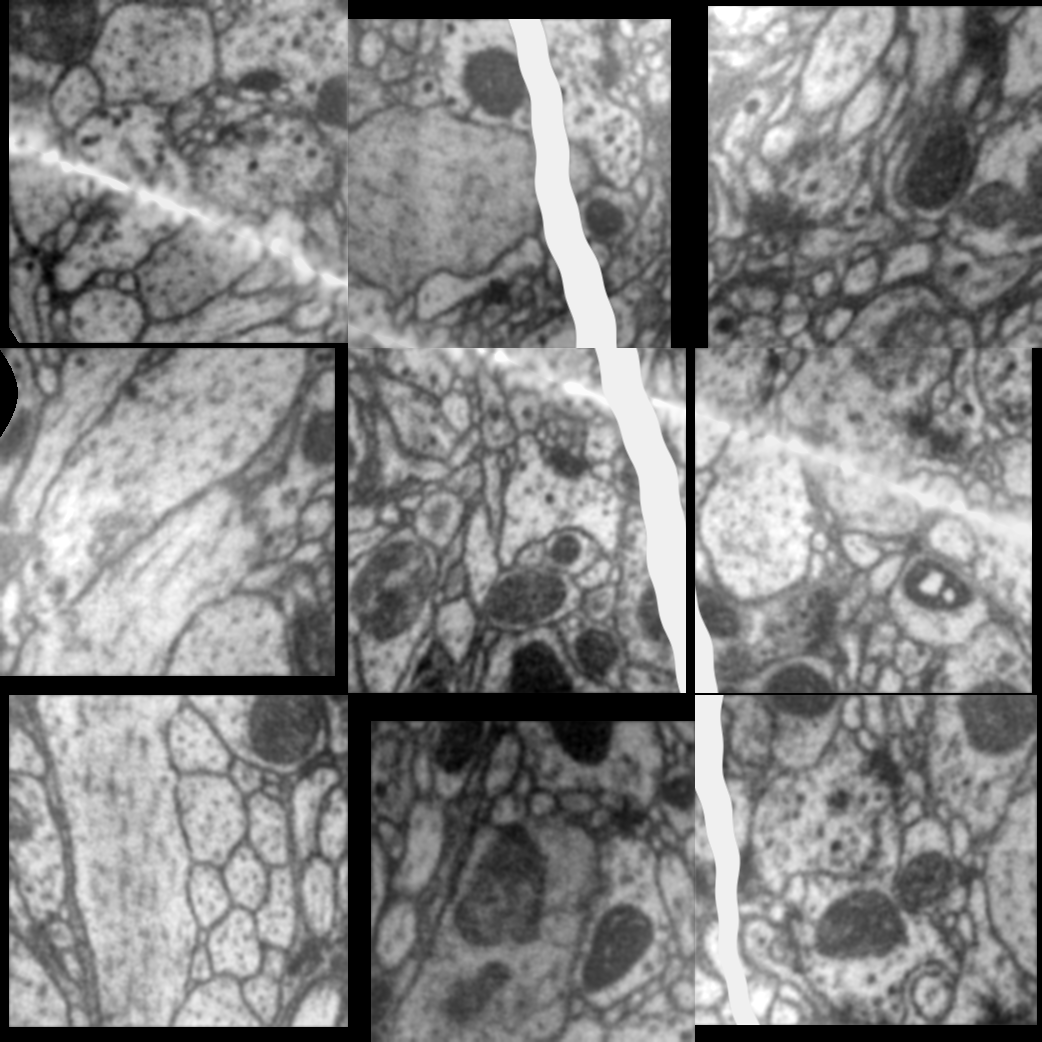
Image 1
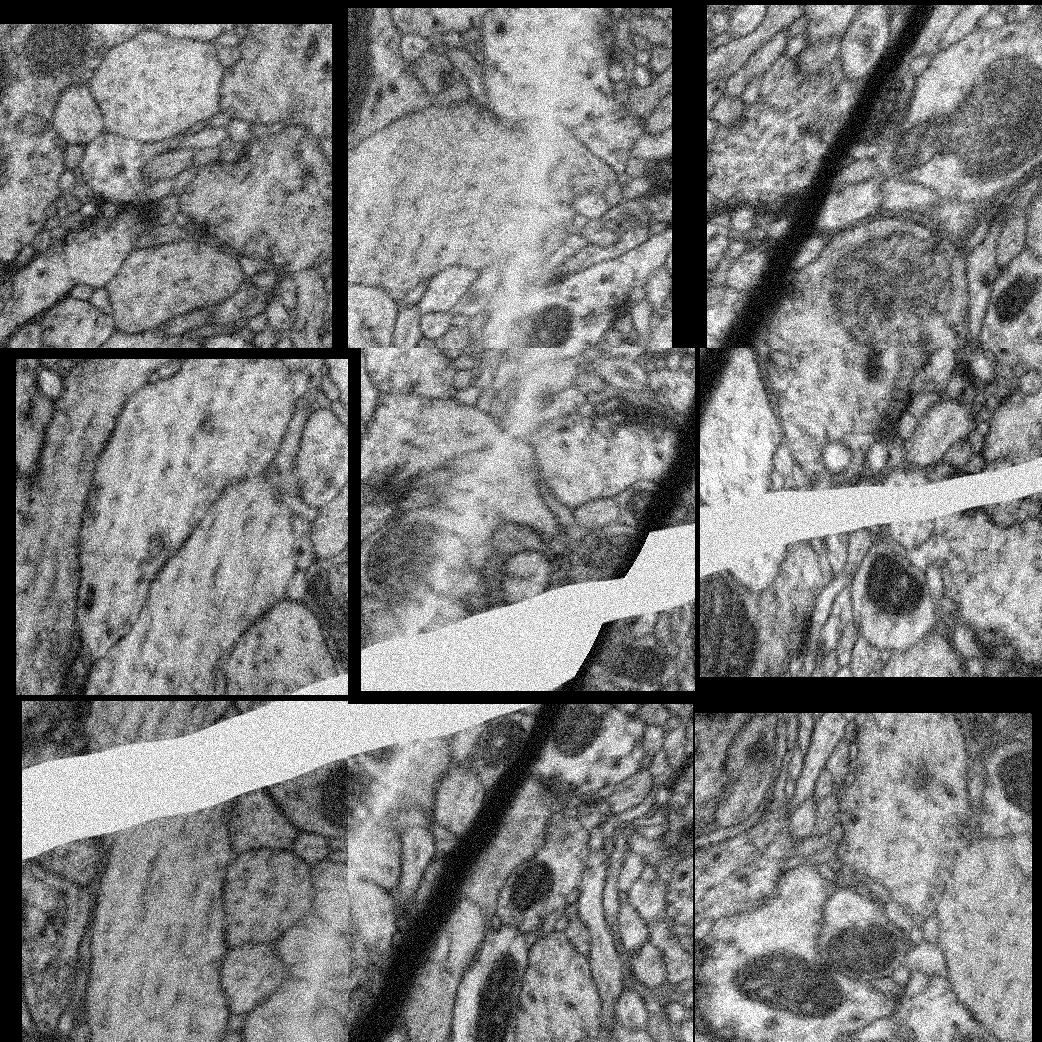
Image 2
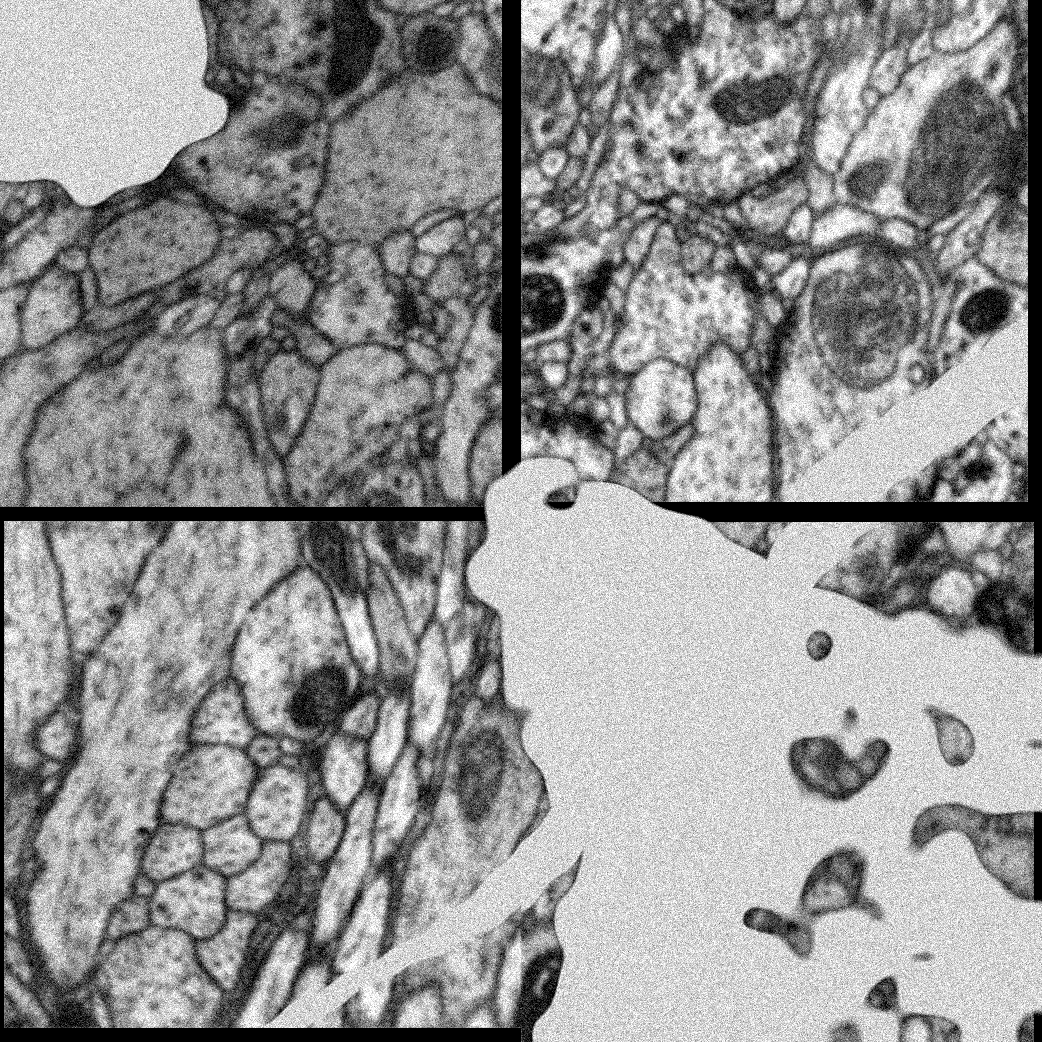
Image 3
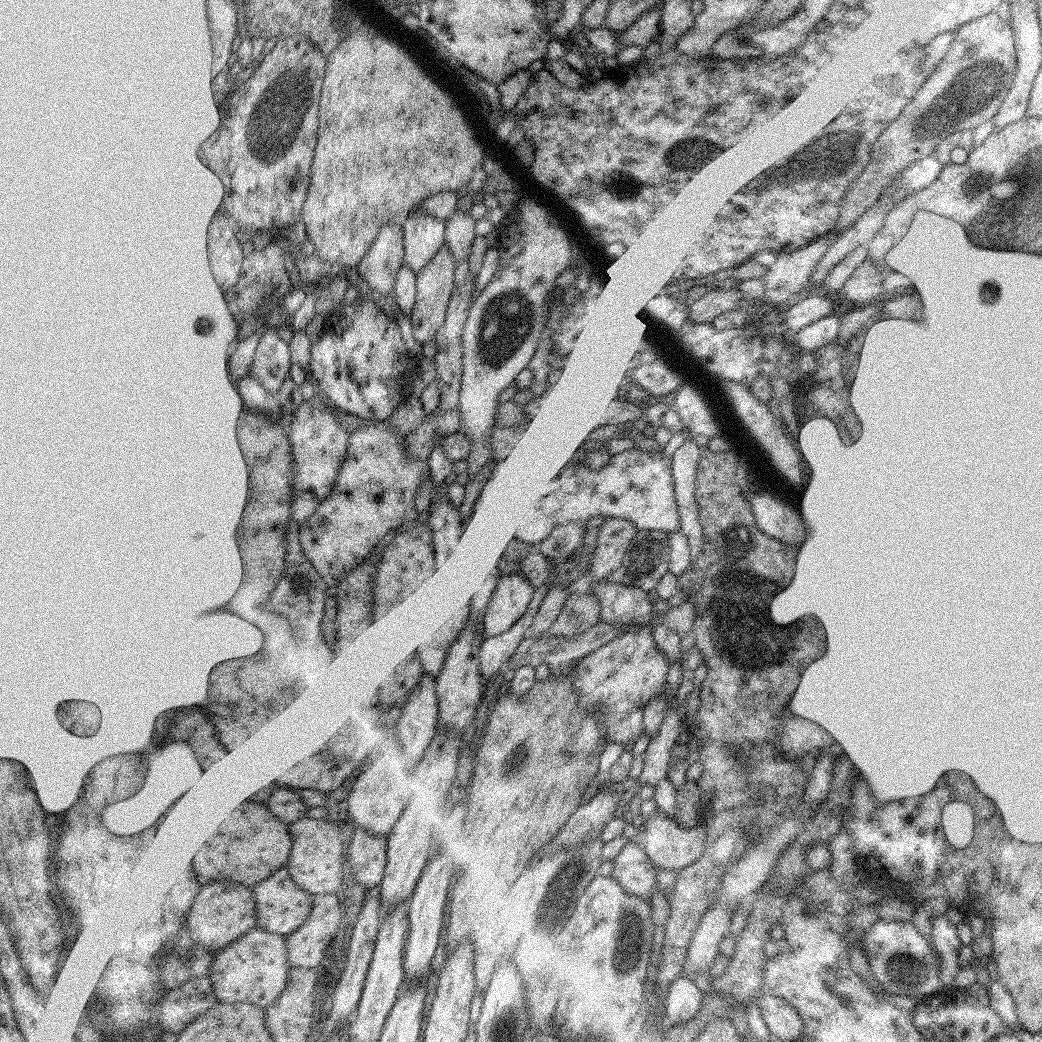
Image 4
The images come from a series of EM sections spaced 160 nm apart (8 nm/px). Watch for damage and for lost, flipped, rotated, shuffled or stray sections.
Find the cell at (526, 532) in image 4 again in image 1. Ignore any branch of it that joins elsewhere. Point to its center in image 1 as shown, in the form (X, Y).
(539, 498)

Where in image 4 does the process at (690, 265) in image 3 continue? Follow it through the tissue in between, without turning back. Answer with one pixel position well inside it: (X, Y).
(719, 301)

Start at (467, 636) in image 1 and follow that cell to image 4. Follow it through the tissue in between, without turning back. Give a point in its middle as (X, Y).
(511, 601)

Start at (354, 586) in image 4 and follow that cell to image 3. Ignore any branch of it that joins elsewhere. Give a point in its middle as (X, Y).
(399, 653)

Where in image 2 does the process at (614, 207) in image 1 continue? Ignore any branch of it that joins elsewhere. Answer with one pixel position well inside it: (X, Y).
(582, 171)

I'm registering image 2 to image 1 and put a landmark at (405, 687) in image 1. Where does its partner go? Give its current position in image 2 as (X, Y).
(477, 735)

